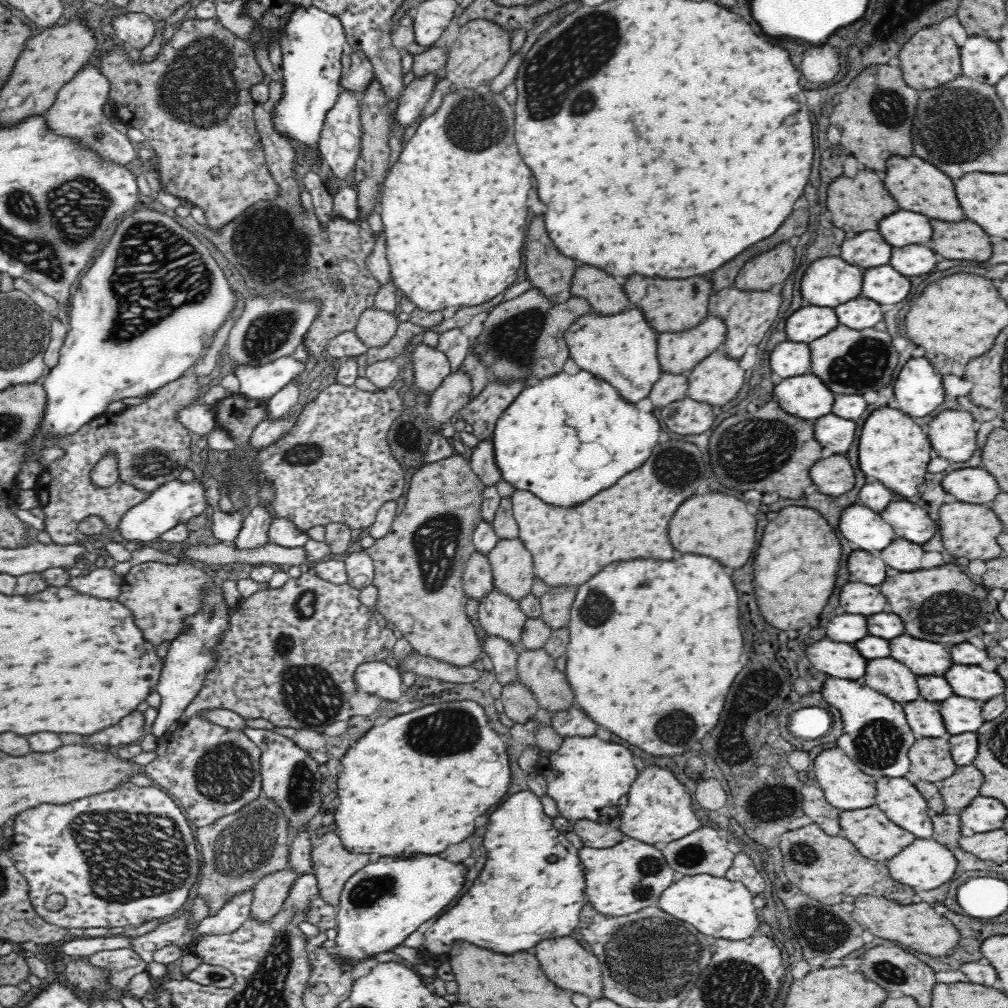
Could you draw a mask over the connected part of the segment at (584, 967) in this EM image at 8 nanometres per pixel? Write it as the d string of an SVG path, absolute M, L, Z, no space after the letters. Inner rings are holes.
M566 936L544 940L536 948L536 958L542 964L542 970L548 974L548 978L564 990L580 993L588 996L591 1000L600 1000L603 996L603 980L599 960L594 953L588 952L576 940Z

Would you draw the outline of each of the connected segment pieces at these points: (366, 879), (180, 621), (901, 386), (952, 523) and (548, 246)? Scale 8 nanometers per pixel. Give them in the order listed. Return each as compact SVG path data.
M415 856L414 860L400 860L390 858L373 858L373 861L356 872L344 886L340 896L340 904L336 909L337 936L336 952L332 952L334 959L344 967L368 964L378 954L390 952L404 944L414 932L419 930L426 920L440 916L444 910L462 890L464 884L464 866L450 864L438 856Z
M150 561L133 566L126 574L117 600L132 611L134 623L144 632L144 640L154 647L163 642L169 644L182 633L189 631L186 617L197 615L203 600L217 587L214 575L194 564L168 565Z
M912 358L900 368L894 384L894 401L908 416L928 416L947 398L936 368L926 358Z
M955 501L943 504L935 512L939 515L940 534L942 534L944 548L952 556L964 556L968 560L974 560L974 558L992 560L992 558L1002 556L1002 548L996 542L998 534L1002 533L1002 524L998 515L987 505Z
M538 216L530 222L528 236L526 236L526 280L530 280L534 289L540 289L544 297L548 297L554 304L562 304L570 297L570 288L574 274L579 264L568 258L552 244L548 232L544 228L544 216Z

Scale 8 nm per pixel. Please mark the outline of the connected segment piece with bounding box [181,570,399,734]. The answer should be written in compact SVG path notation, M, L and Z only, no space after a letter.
M304 570L299 578L290 577L287 582L280 588L268 588L259 590L250 597L241 599L237 607L229 613L228 628L222 632L218 644L214 646L214 654L217 658L216 665L212 670L208 670L200 692L197 692L194 700L186 707L182 713L182 721L185 722L198 710L204 708L224 708L238 713L242 718L265 718L271 721L274 726L290 726L296 730L315 730L321 734L334 722L347 722L351 717L350 707L351 698L357 693L354 685L354 672L360 667L360 664L368 662L384 662L388 660L396 640L399 636L394 634L393 628L386 624L384 618L371 607L364 606L359 599L359 590L348 583L332 584L322 580L314 575L310 570Z

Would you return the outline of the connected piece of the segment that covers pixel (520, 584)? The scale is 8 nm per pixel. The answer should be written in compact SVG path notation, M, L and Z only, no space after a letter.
M518 537L512 540L500 539L487 557L496 591L516 602L531 594L534 582L532 555Z

